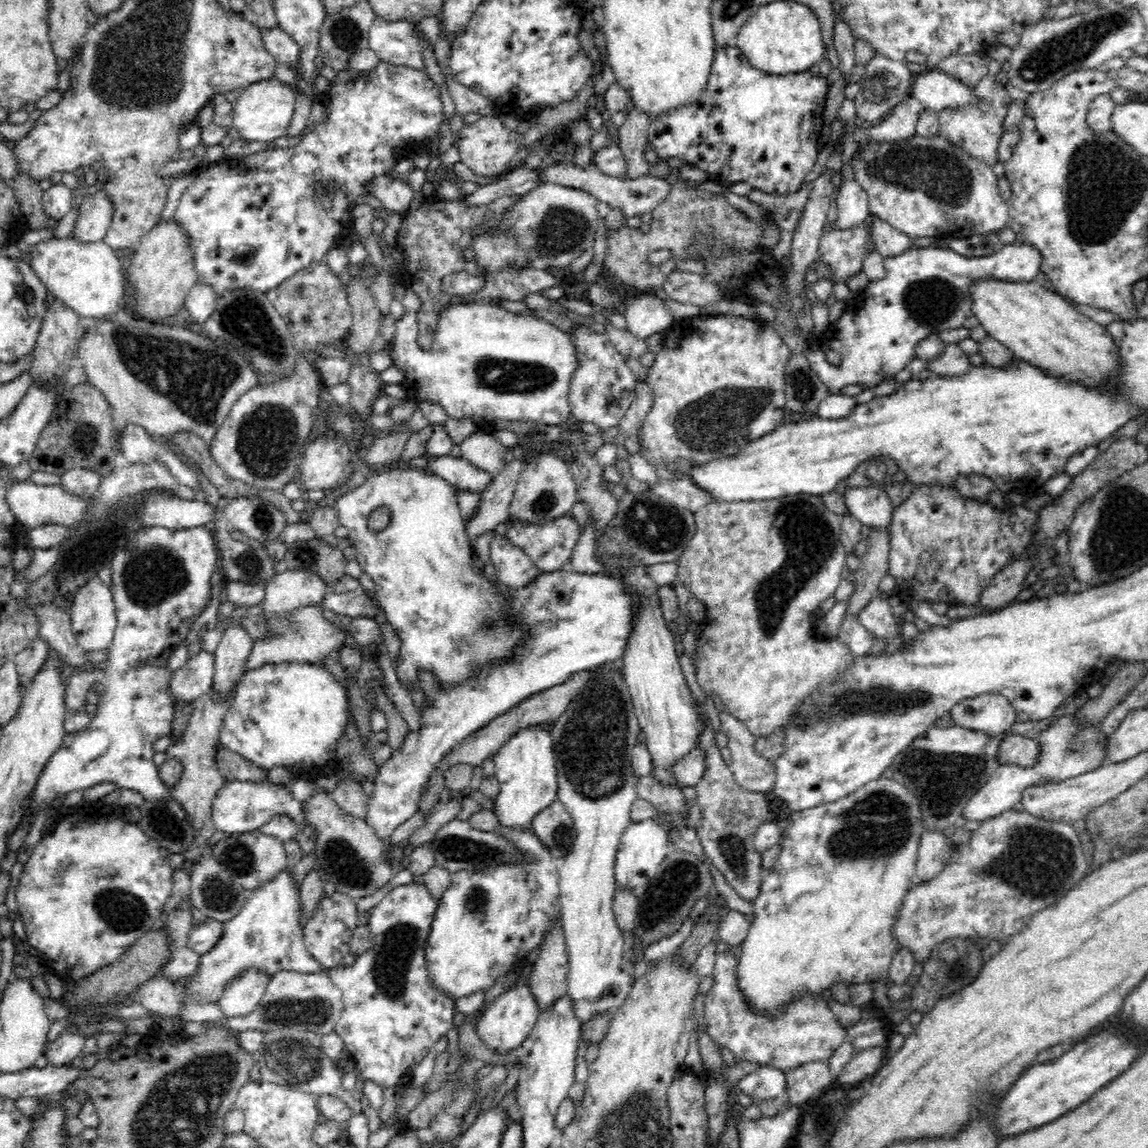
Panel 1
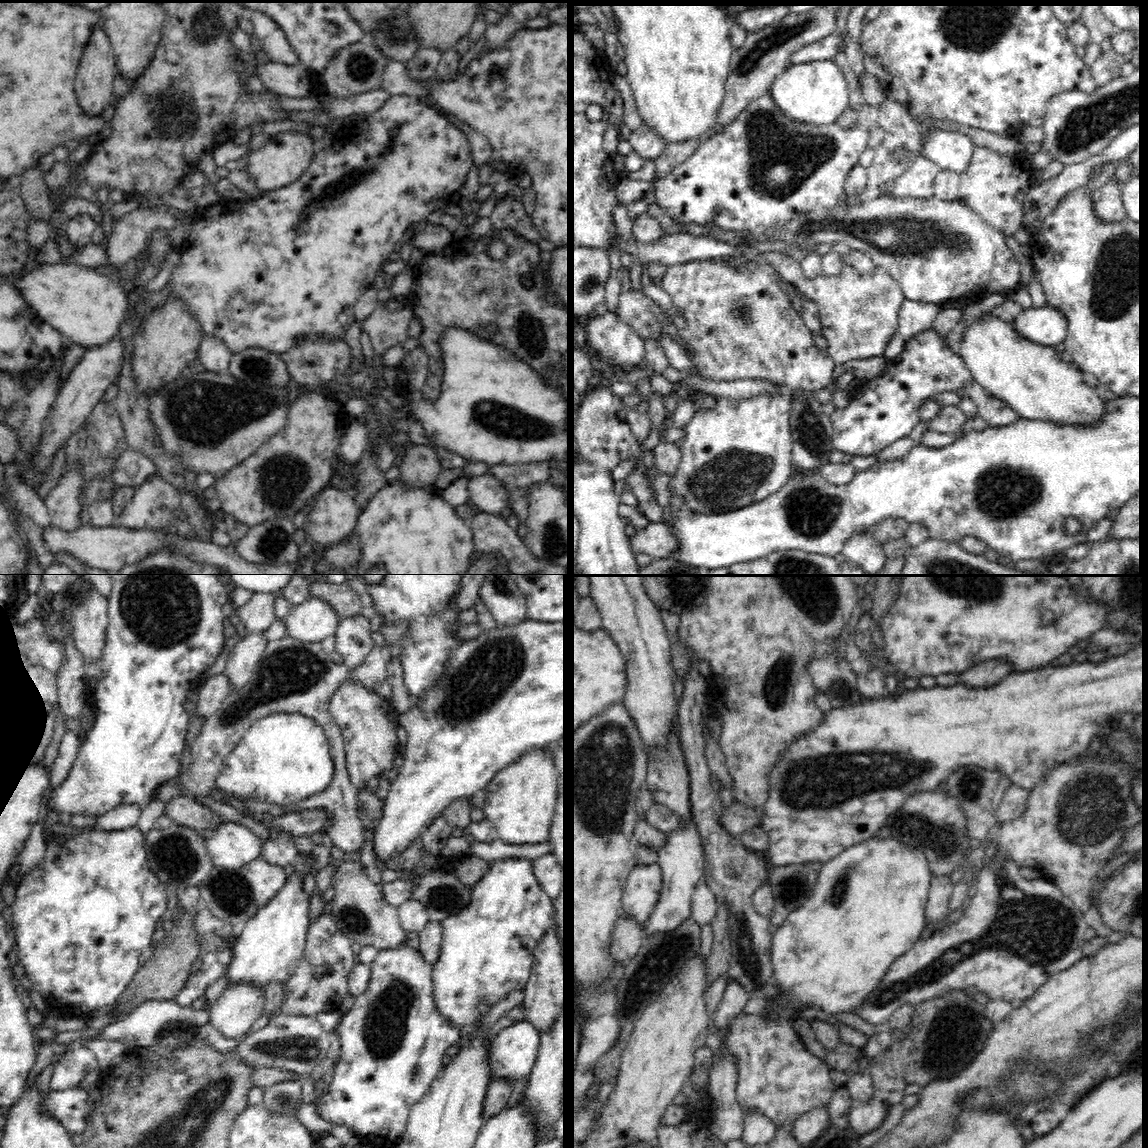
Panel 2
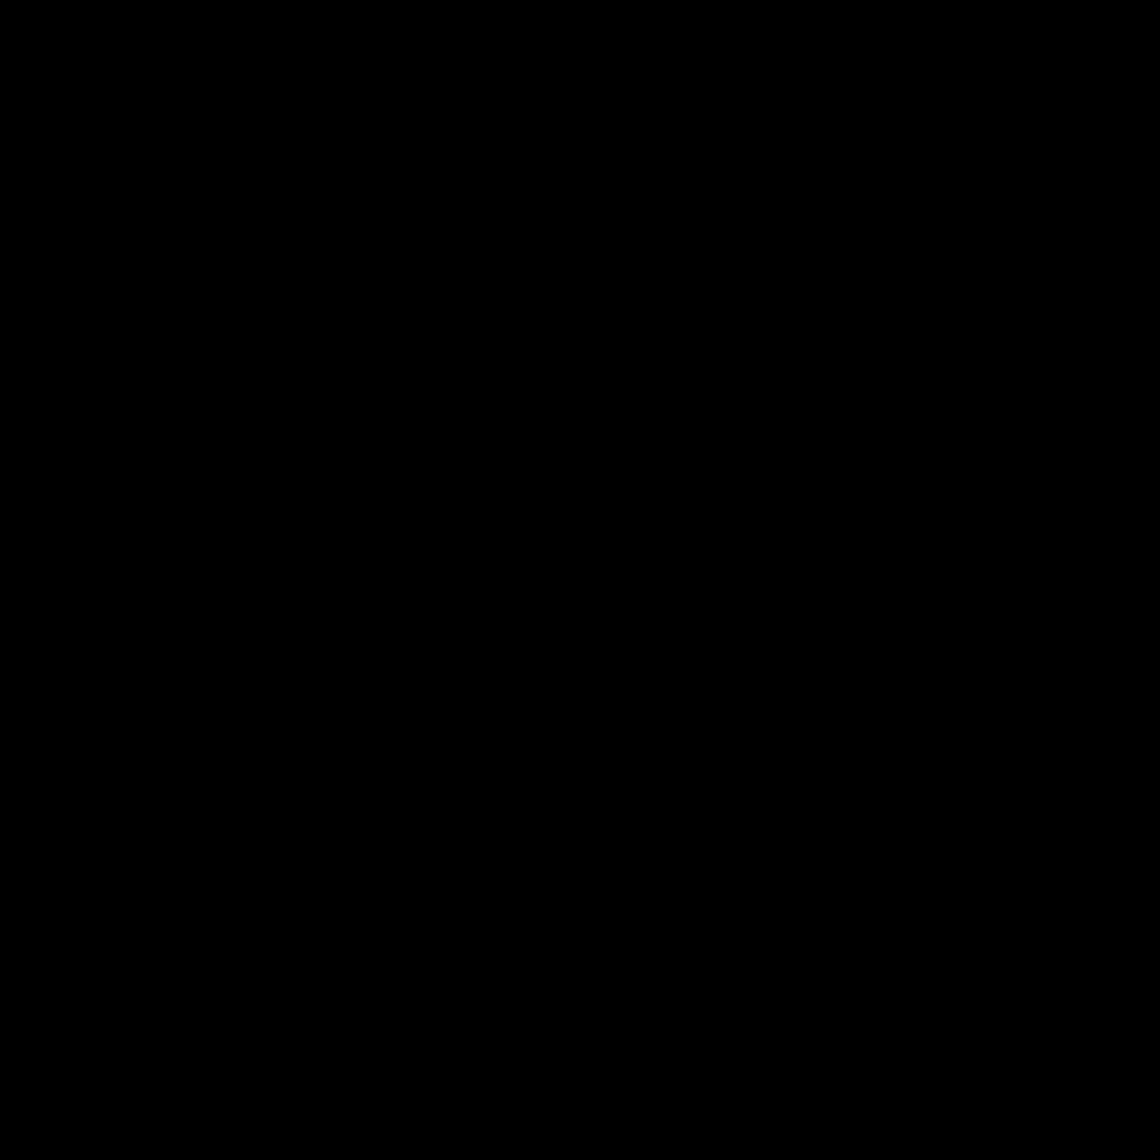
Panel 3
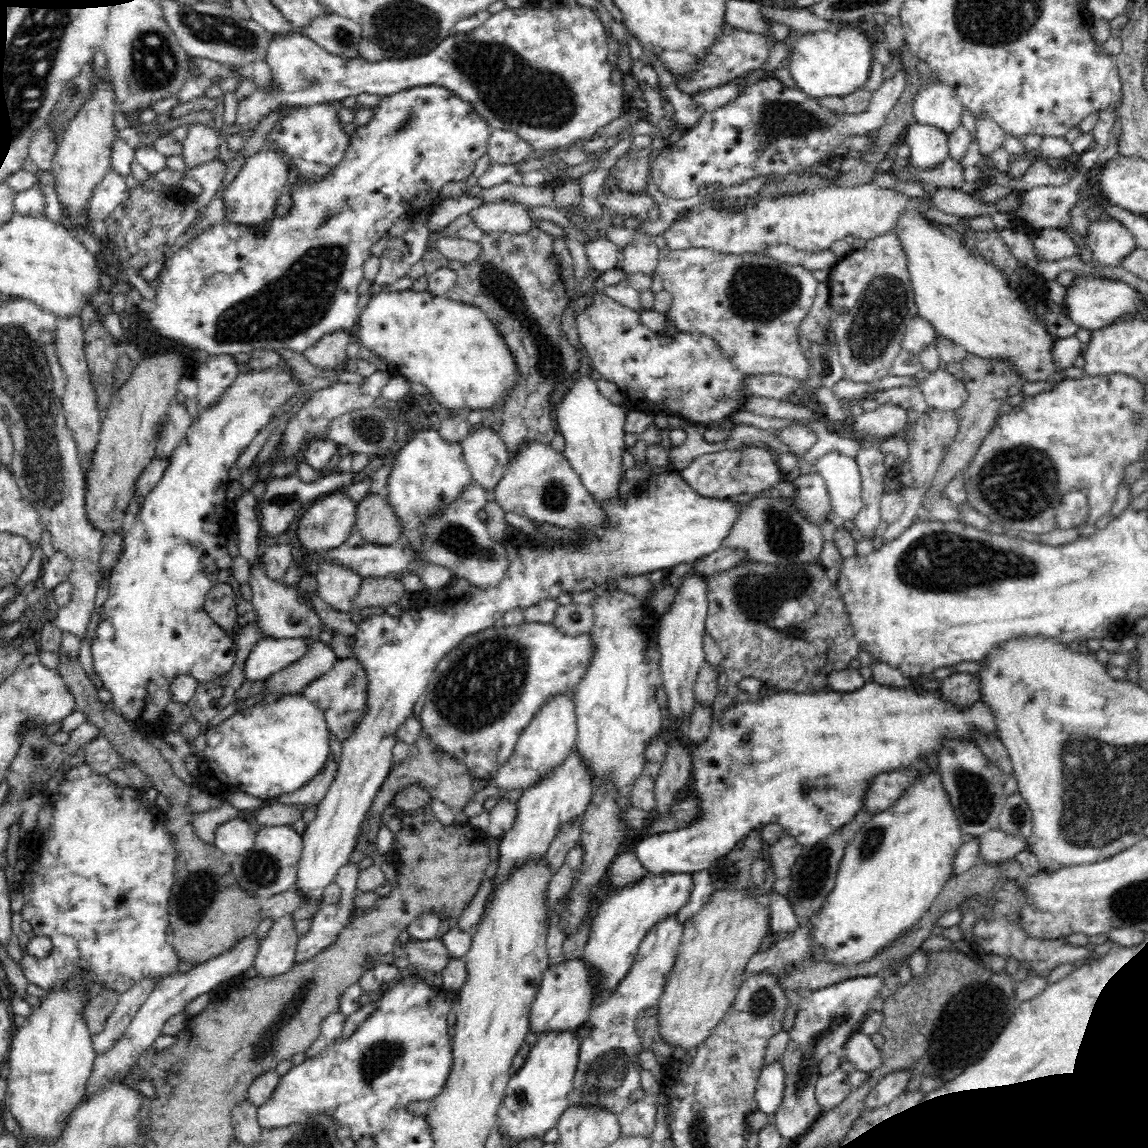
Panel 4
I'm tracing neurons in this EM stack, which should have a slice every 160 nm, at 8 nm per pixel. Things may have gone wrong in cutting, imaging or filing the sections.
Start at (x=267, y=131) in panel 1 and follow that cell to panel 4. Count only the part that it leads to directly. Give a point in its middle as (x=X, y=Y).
(x=252, y=200)

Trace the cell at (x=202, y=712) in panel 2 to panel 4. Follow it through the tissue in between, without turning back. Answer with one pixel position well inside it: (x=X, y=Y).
(x=270, y=656)

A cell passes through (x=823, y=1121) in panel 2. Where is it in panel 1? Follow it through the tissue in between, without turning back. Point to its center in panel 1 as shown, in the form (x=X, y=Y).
(x=811, y=1081)

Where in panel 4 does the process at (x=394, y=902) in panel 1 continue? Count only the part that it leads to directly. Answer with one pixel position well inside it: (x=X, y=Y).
(x=401, y=1054)

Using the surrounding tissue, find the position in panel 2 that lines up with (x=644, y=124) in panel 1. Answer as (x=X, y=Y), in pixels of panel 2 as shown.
(x=663, y=186)

